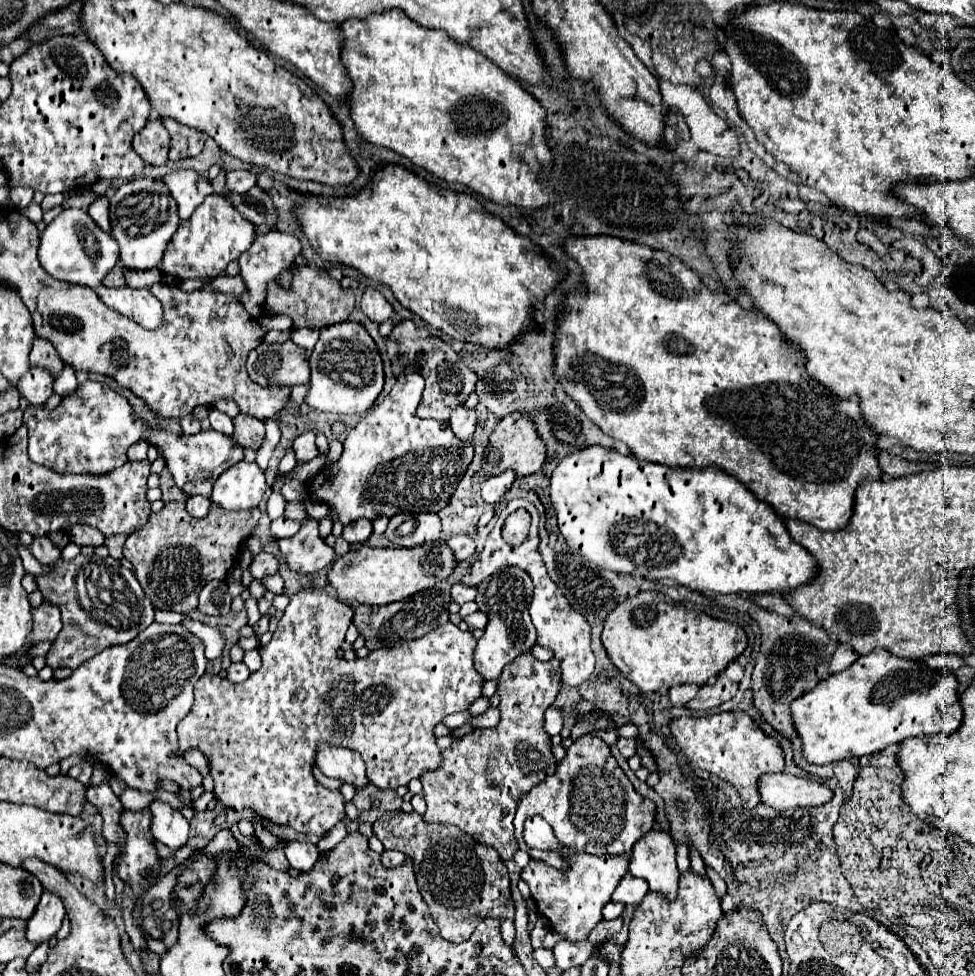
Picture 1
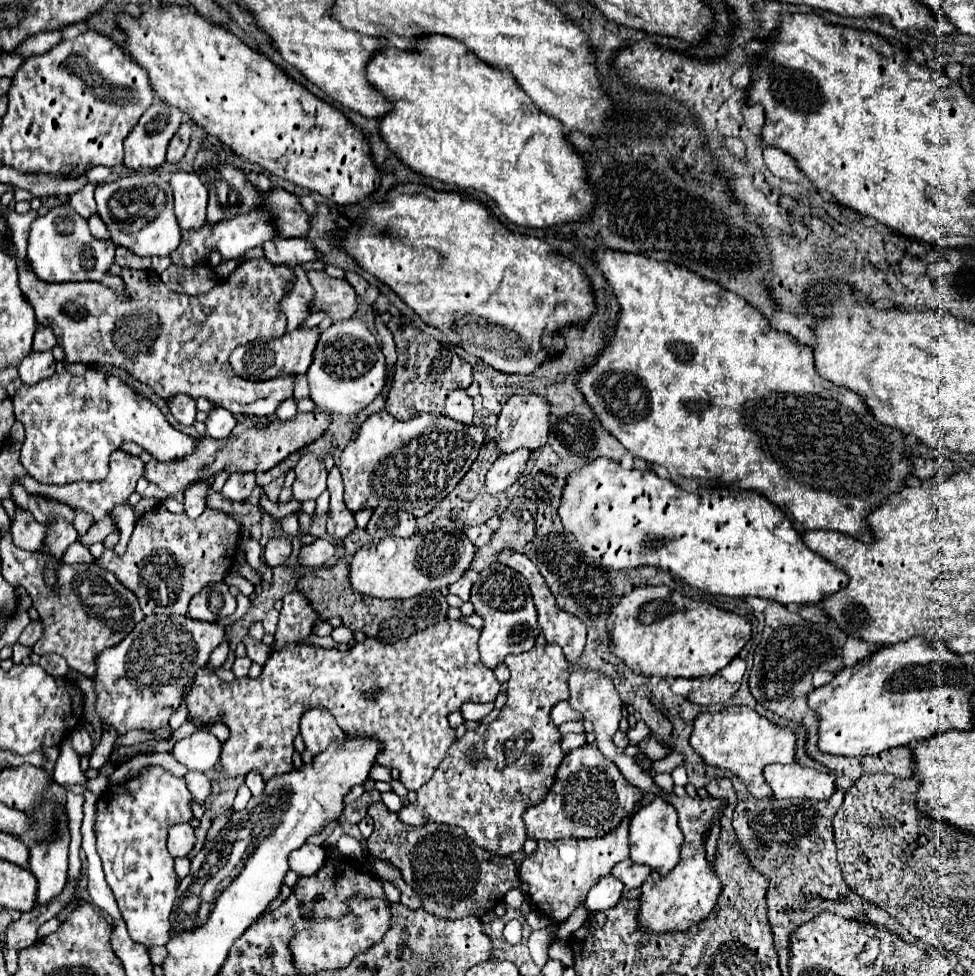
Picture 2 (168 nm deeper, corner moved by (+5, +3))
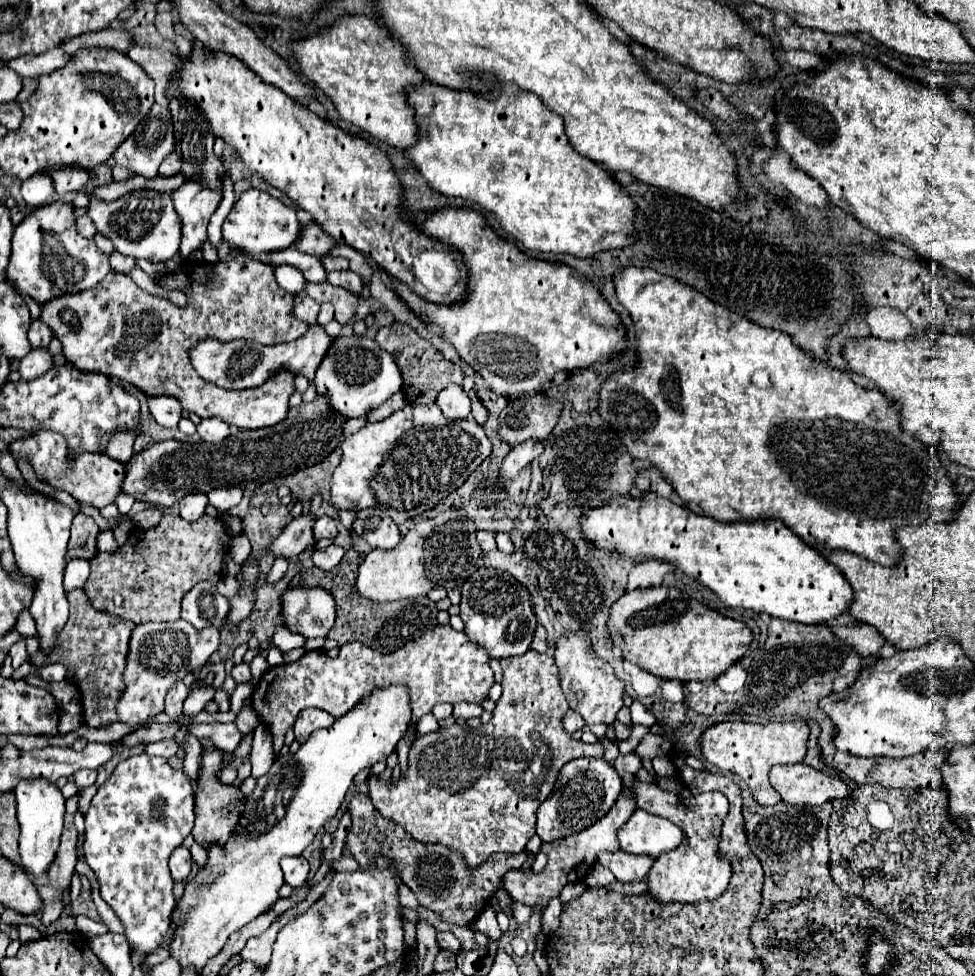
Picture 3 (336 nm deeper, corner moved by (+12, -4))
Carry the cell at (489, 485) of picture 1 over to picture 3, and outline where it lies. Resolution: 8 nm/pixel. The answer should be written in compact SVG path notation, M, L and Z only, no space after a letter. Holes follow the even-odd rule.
M528 441L528 443L520 443L516 447L510 449L510 453L506 455L506 459L502 461L500 467L500 477L504 479L514 479L528 463L532 463L532 459L536 459L542 451L542 443L536 441Z

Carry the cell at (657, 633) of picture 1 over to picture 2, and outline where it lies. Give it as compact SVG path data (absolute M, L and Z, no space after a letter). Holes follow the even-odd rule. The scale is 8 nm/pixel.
M639 586L623 596L609 616L613 652L637 674L657 678L703 678L723 670L733 658L723 658L723 650L741 650L751 638L751 624L733 612L721 610L709 602L693 600L669 586Z

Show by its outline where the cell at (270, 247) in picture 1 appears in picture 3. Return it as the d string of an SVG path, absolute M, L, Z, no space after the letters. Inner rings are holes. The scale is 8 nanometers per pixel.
M324 255L320 257L324 269L330 273L330 271L346 271L348 269L348 259L344 257L332 257L332 255Z

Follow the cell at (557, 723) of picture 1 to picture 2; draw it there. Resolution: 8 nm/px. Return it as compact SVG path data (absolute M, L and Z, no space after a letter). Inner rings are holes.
M559 702L559 706L553 706L553 722L557 726L571 722L571 720L583 720L583 718L569 706L569 702Z

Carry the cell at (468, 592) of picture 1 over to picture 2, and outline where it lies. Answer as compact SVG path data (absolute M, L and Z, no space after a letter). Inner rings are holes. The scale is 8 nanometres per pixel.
M463 576L461 580L457 580L455 584L451 584L451 586L449 586L449 592L451 592L451 594L457 594L459 598L464 602L467 602L470 599L471 584L473 584L473 582L471 582L469 578L465 578L465 576Z

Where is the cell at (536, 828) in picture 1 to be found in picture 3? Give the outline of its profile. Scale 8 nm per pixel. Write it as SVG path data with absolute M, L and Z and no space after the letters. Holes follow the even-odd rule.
M624 787L620 799L612 807L612 811L608 811L608 815L604 815L604 819L600 819L600 823L594 823L592 827L588 827L588 831L582 831L580 835L568 835L560 841L542 843L540 851L546 853L546 857L548 857L546 867L540 873L534 873L530 867L528 869L510 869L504 875L504 889L514 897L514 901L528 905L534 913L542 915L542 911L548 907L550 899L558 897L558 893L562 891L564 885L578 883L586 877L586 871L590 871L590 867L596 865L600 853L604 853L604 851L614 853L620 849L616 833L624 825L624 821L634 813L634 809L636 809L636 803L632 799L632 793Z

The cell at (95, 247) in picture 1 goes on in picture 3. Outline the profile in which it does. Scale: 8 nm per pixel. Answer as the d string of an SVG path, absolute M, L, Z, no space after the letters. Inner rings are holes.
M54 201L34 209L14 229L12 257L8 263L8 281L20 293L30 295L36 303L46 303L58 295L78 293L96 287L110 271L108 255L104 255L92 239L84 239L76 231L72 205Z

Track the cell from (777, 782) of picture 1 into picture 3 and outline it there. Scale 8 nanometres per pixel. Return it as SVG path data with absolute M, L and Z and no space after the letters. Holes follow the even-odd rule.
M806 763L776 765L770 769L768 781L784 803L822 805L838 797L848 797L850 791L842 779L816 771Z

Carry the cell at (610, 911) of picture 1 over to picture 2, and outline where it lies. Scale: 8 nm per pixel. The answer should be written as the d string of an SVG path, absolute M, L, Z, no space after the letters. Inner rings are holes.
M611 874L601 876L599 884L595 884L595 888L591 888L591 892L587 894L587 900L585 900L587 912L611 908L619 900L621 890L623 890L623 884L619 884L619 880L615 880L615 876L611 876Z

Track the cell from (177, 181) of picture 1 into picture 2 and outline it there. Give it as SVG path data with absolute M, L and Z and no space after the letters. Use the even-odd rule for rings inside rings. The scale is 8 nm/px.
M193 172L171 174L171 188L175 194L175 214L181 230L203 228L207 222L207 188Z

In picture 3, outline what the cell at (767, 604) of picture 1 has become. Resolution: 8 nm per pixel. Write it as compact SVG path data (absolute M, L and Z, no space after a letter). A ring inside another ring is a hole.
M836 625L836 627L830 627L830 631L840 641L844 641L846 645L850 645L860 657L878 655L878 651L884 645L884 639L878 635L878 631L874 627L868 627L868 625L856 625L856 627Z

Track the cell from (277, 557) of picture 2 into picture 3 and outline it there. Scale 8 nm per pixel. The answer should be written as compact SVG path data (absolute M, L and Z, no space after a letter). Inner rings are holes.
M312 513L308 515L300 515L296 517L288 527L284 527L284 531L272 539L272 543L268 545L268 553L272 553L274 557L296 557L300 555L308 545L314 545L314 537L312 537Z

